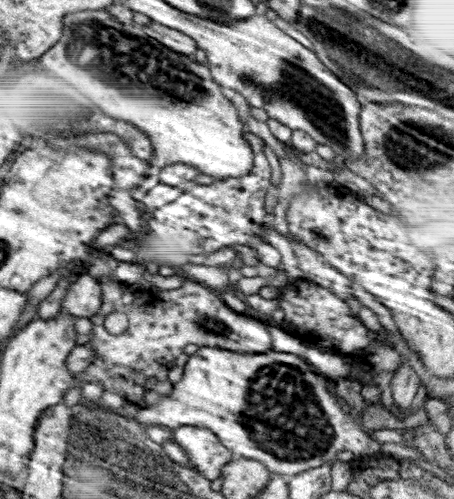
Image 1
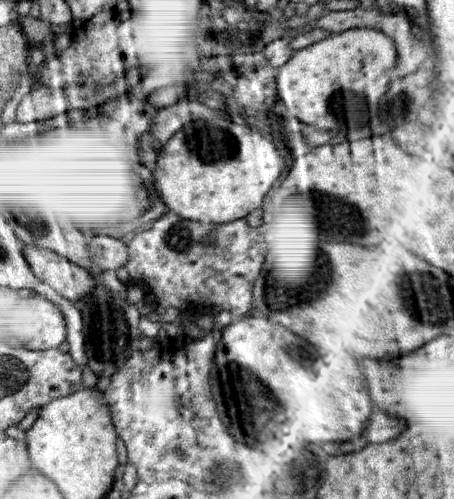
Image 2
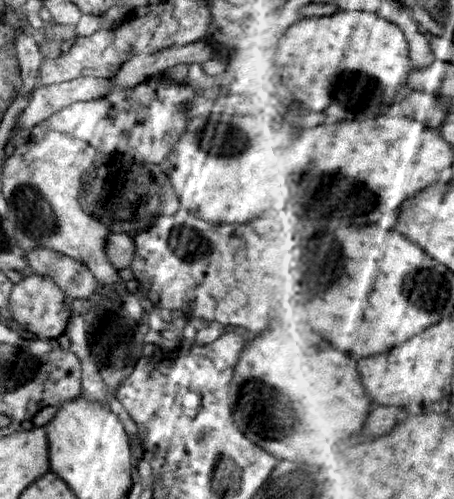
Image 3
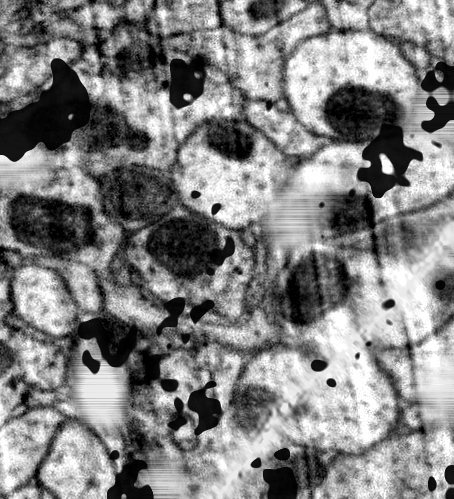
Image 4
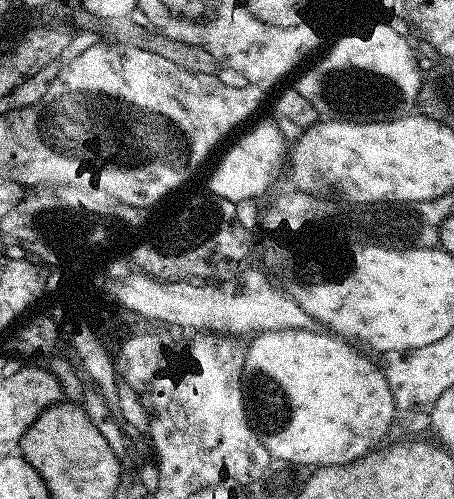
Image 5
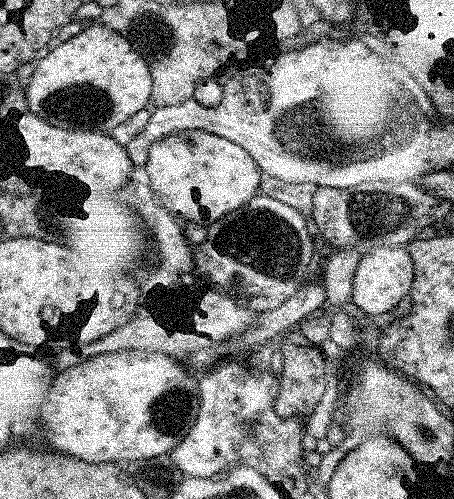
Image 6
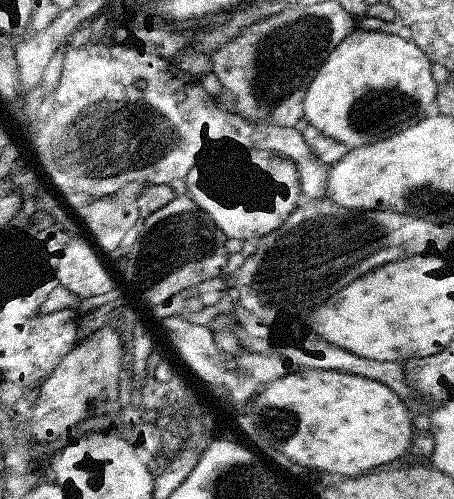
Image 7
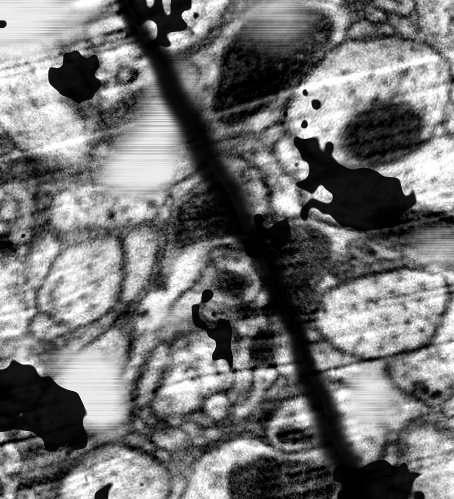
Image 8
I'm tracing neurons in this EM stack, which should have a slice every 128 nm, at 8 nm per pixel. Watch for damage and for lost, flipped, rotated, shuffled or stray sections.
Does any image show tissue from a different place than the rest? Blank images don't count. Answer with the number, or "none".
1

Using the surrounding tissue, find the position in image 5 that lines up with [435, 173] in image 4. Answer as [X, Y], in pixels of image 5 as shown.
[430, 162]

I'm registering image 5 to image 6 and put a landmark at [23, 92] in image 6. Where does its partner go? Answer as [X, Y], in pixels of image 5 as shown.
[431, 88]

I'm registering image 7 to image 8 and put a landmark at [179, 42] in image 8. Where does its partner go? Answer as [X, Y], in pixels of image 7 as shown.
[185, 32]

